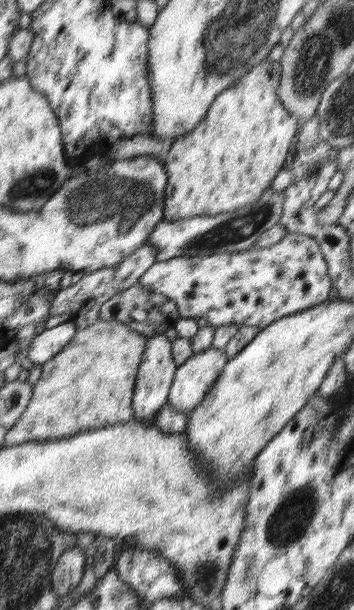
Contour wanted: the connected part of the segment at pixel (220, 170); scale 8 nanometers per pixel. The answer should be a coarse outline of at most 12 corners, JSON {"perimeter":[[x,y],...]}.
{"perimeter":[[265,59],[176,137],[164,219],[256,200],[298,116]]}

